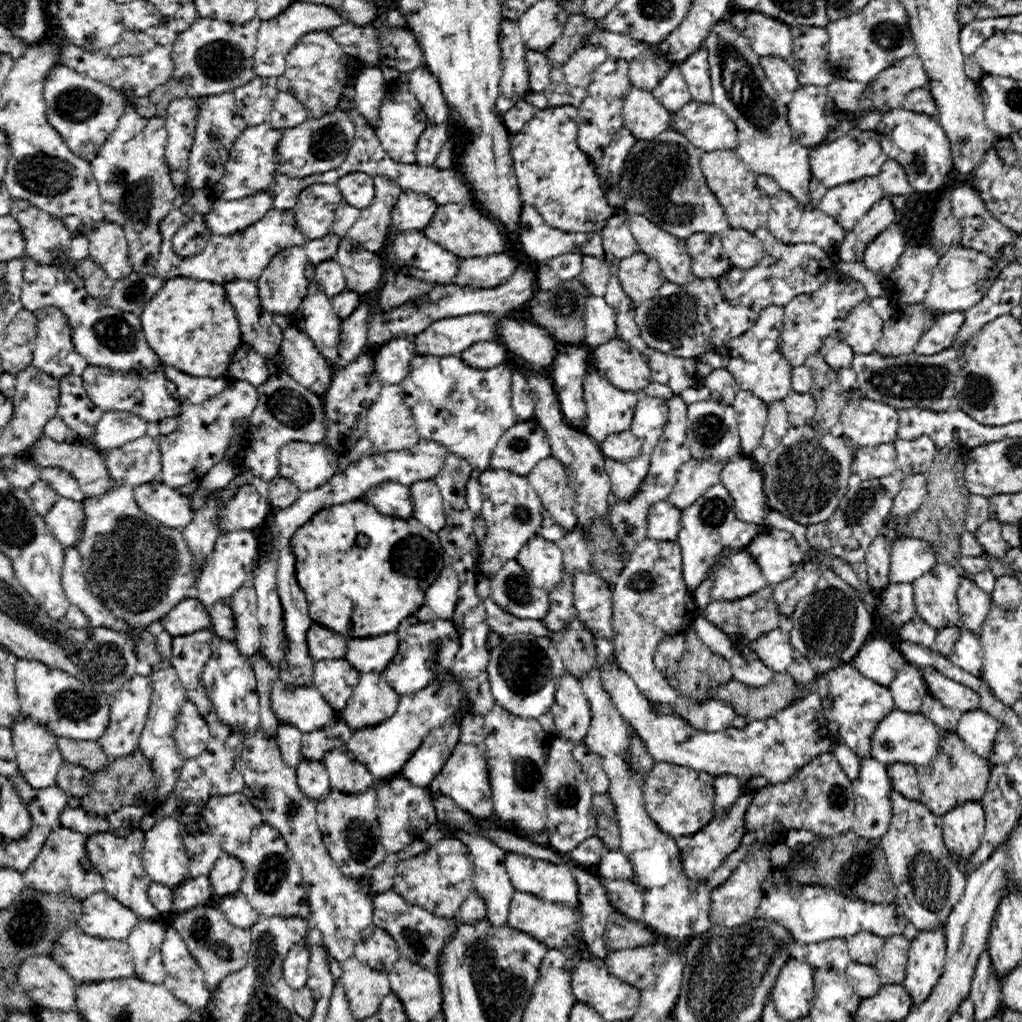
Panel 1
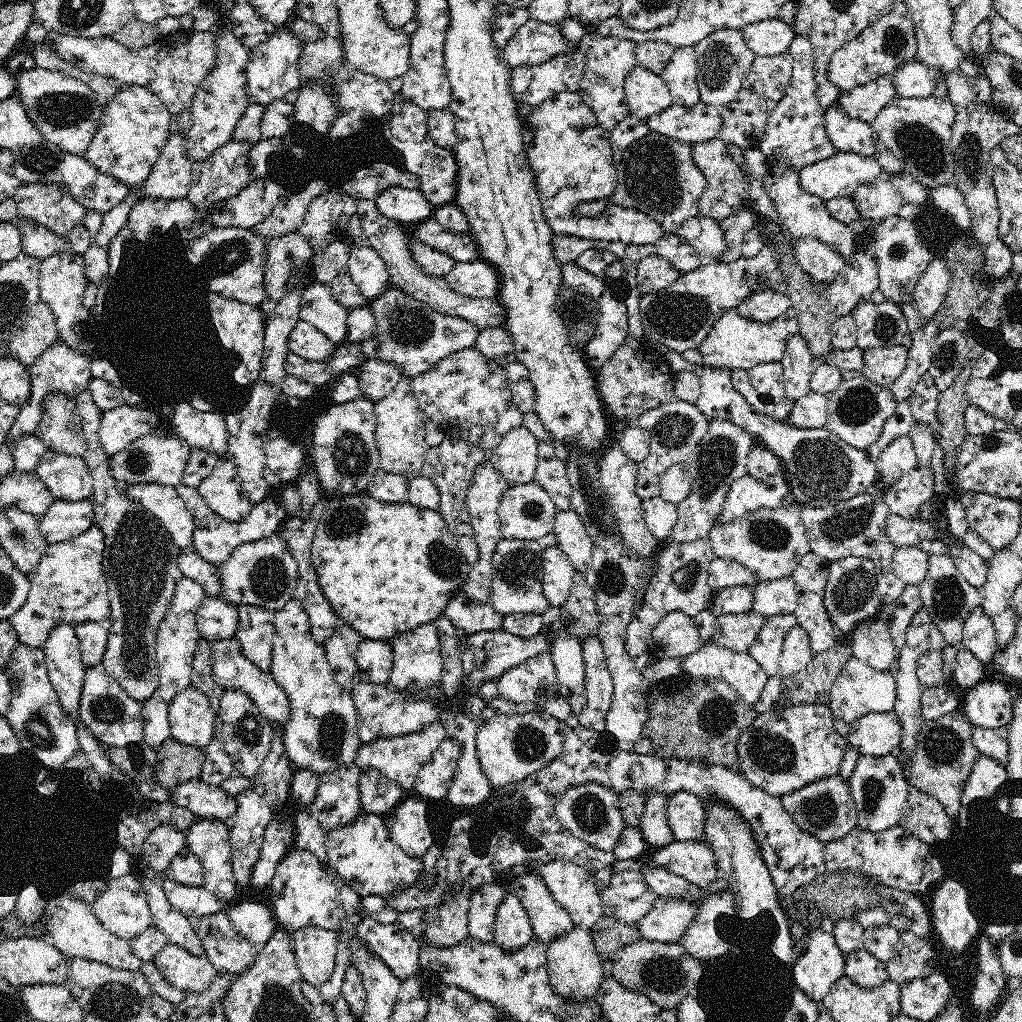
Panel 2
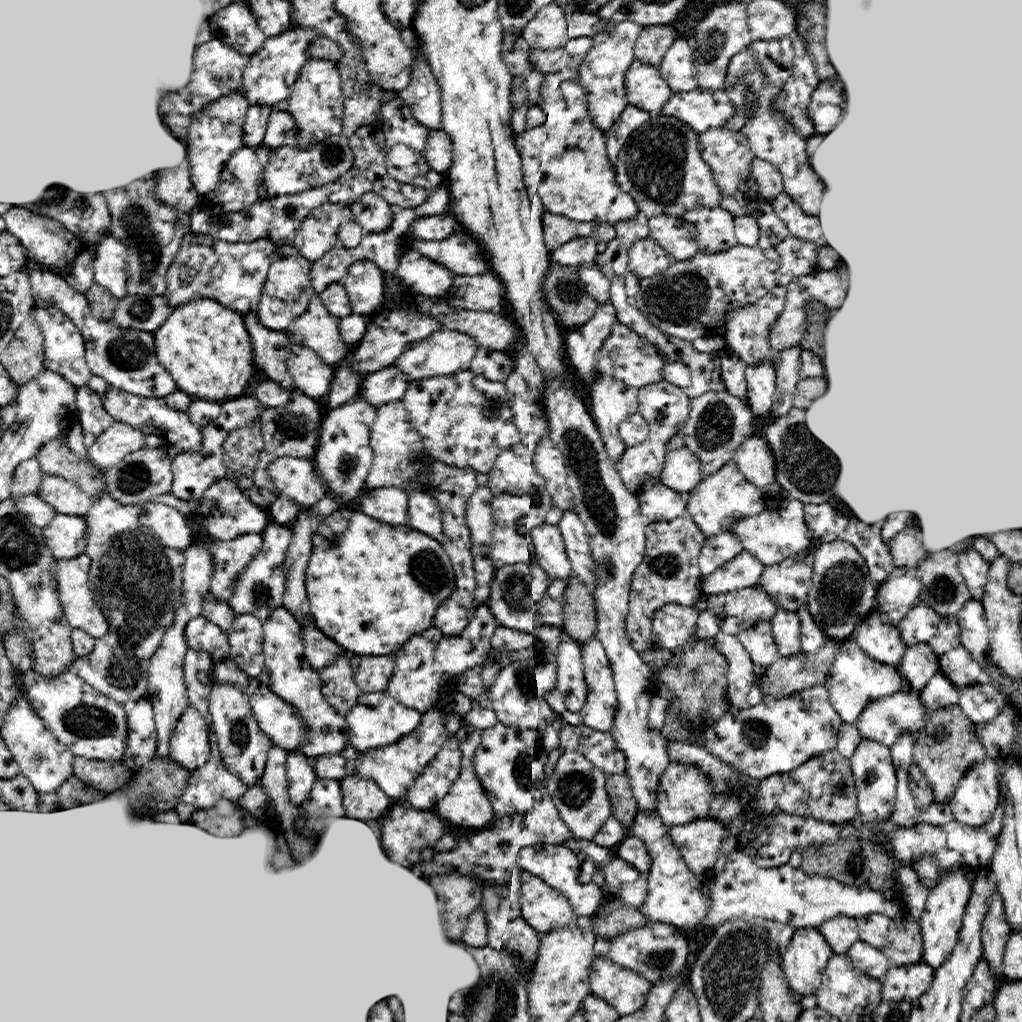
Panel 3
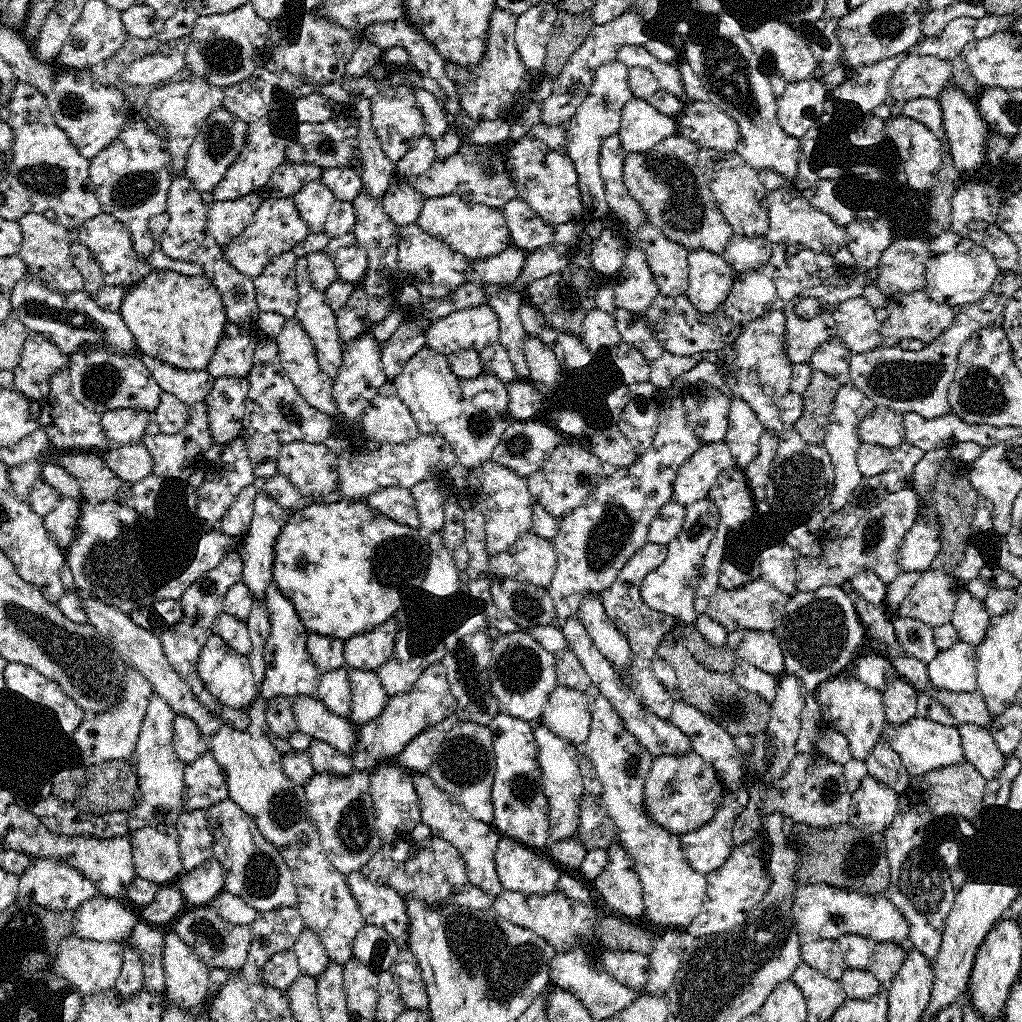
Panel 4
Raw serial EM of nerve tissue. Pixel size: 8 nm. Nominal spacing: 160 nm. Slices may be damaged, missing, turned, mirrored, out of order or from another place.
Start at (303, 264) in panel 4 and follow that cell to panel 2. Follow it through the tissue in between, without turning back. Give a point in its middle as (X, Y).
(317, 308)

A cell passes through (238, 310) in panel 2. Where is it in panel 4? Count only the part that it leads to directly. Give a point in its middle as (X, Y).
(176, 318)

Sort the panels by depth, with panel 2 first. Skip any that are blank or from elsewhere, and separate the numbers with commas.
2, 3, 1, 4

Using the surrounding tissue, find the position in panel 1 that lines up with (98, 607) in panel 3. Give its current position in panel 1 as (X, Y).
(99, 592)

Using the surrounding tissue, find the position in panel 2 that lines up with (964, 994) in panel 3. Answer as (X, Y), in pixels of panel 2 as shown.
(963, 1009)

